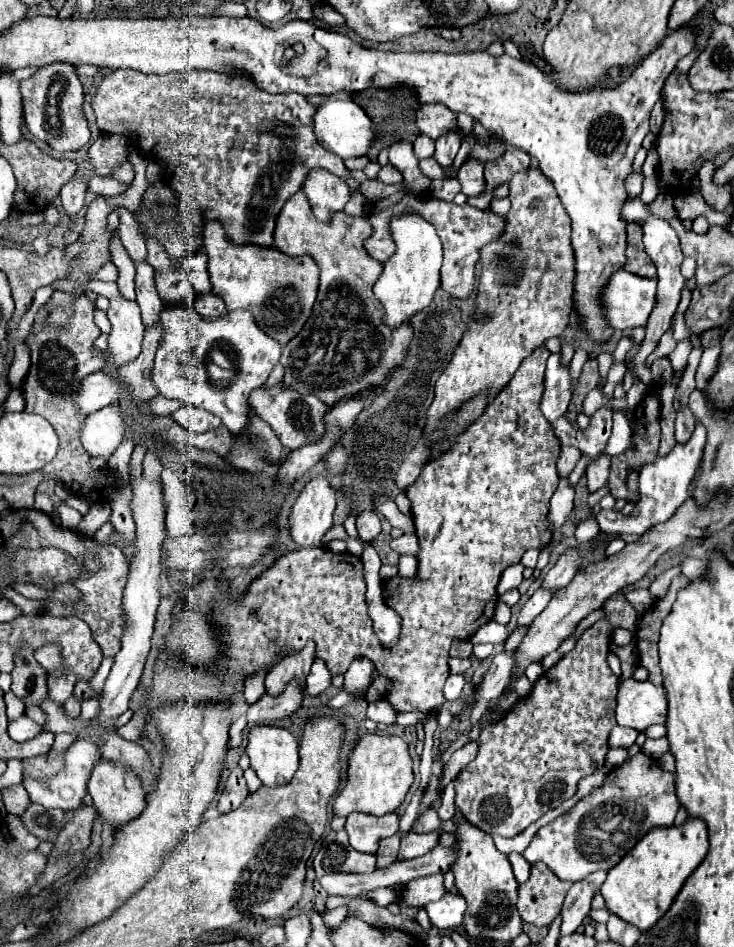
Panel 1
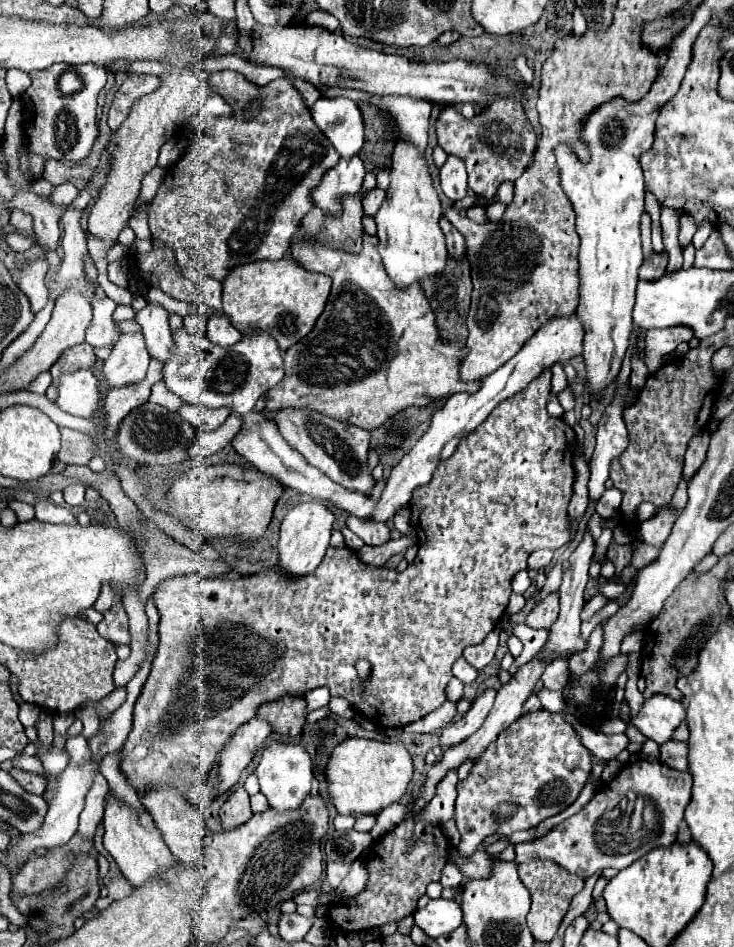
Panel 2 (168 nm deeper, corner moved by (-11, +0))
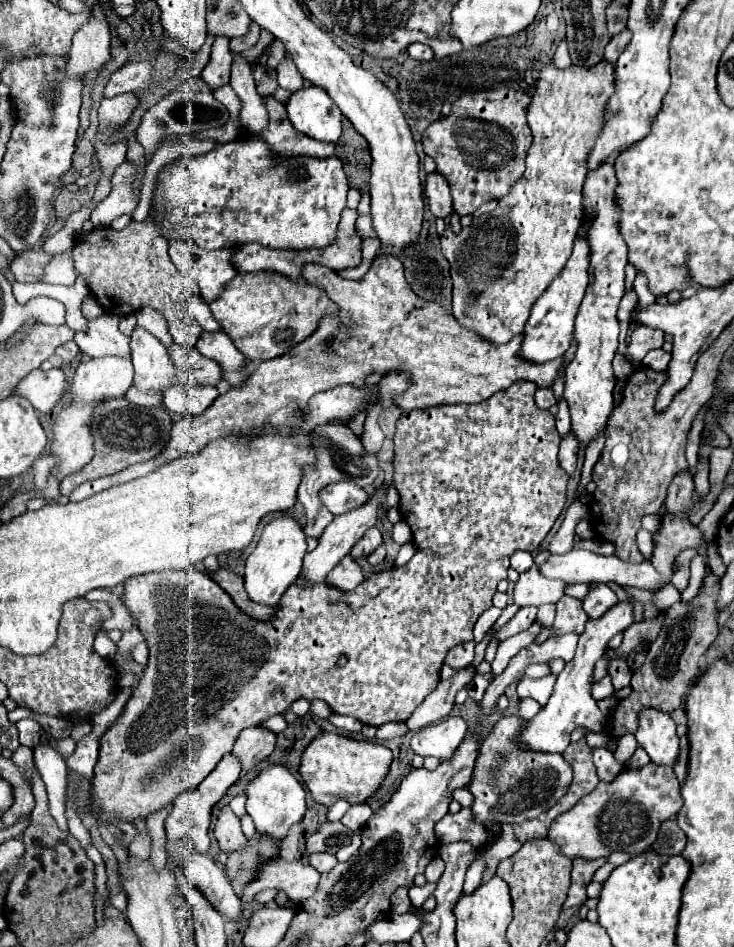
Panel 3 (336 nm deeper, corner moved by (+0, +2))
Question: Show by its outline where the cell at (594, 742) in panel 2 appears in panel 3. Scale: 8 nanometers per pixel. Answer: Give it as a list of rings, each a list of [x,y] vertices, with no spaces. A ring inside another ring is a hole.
[[[594,749],[594,765],[598,769],[600,781],[614,781],[622,769],[622,765],[608,749]]]

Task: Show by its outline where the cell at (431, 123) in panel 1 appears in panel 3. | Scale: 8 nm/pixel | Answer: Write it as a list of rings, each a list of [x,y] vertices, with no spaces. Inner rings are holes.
[[[516,89],[476,91],[476,95],[472,95],[472,107],[464,105],[462,117],[450,113],[448,117],[434,121],[422,133],[424,153],[434,159],[436,171],[440,171],[442,177],[448,181],[448,187],[452,189],[452,199],[454,199],[454,213],[458,213],[460,217],[472,215],[482,203],[488,203],[492,199],[498,201],[522,177],[524,159],[526,159],[528,147],[532,143],[532,135],[530,135],[530,129],[526,123],[526,109],[530,103],[532,103],[532,97],[528,93],[516,91]]]

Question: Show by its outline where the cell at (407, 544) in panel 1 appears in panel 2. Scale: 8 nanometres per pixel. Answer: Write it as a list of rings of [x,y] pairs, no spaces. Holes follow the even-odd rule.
[[[403,535],[403,537],[399,537],[399,539],[391,539],[391,541],[387,541],[387,543],[383,543],[383,545],[377,545],[377,547],[365,545],[365,547],[359,551],[359,557],[361,557],[361,561],[367,563],[367,565],[381,567],[381,565],[387,563],[389,557],[393,557],[393,555],[397,555],[397,553],[403,553],[403,551],[407,551],[409,547],[415,547],[415,545],[417,545],[417,539]]]

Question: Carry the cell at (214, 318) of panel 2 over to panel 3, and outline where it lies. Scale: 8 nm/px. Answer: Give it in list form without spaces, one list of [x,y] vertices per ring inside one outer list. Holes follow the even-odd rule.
[[[222,331],[218,333],[204,333],[202,339],[198,341],[196,349],[216,361],[220,365],[222,371],[222,379],[230,385],[230,387],[240,387],[246,381],[246,359],[244,355],[234,347],[234,343],[230,341],[230,337]]]

